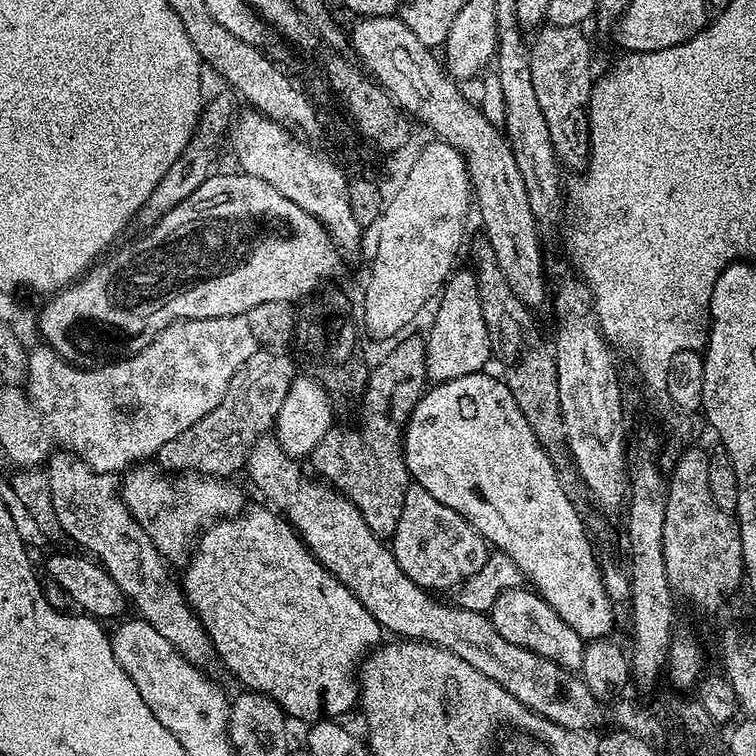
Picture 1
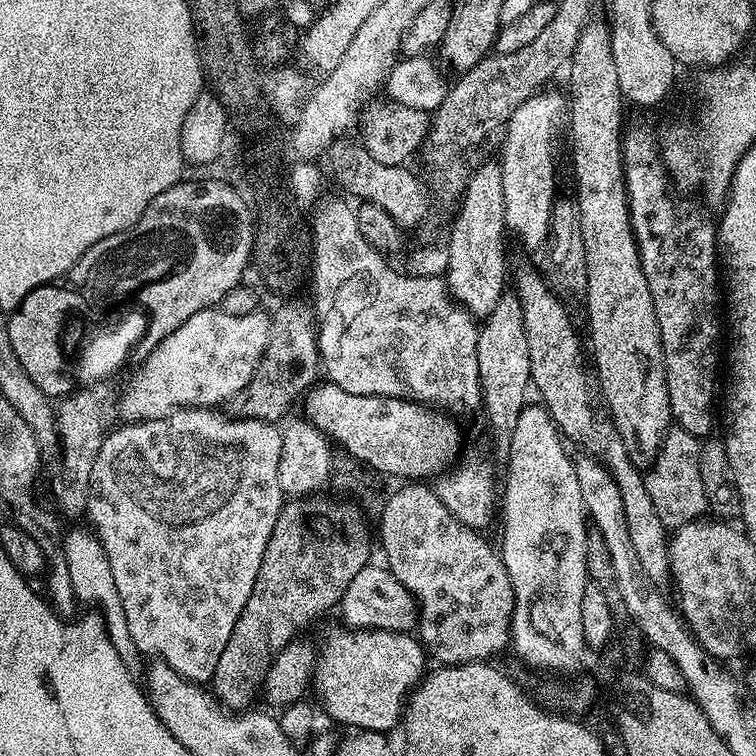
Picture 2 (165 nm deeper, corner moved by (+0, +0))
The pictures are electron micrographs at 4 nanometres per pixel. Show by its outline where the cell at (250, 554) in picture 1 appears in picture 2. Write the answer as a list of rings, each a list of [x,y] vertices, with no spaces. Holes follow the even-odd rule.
[[[339,626],[321,643],[316,658],[314,692],[320,695],[324,708],[332,720],[349,724],[352,730],[391,733],[391,728],[401,723],[404,705],[412,691],[426,675],[424,658],[426,649],[415,635],[407,632],[388,632],[385,629],[353,631],[347,626]]]

